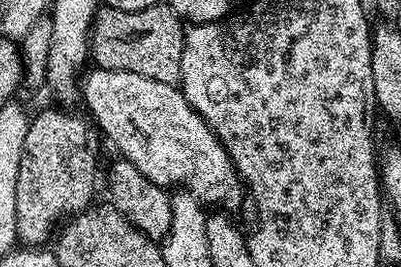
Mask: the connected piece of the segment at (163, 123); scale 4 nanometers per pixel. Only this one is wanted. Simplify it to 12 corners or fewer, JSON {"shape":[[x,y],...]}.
{"shape":[[94,67],[101,136],[152,183],[235,211],[242,178],[178,85]]}

